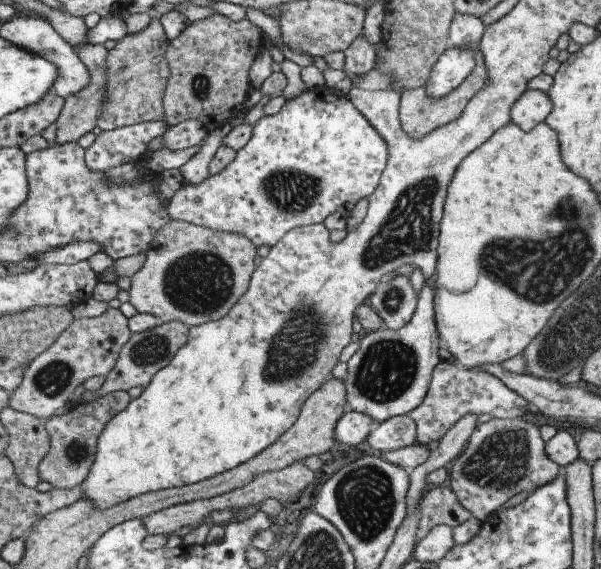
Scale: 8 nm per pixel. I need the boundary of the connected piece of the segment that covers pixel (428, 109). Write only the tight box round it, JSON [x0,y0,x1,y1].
[395,48,488,140]

